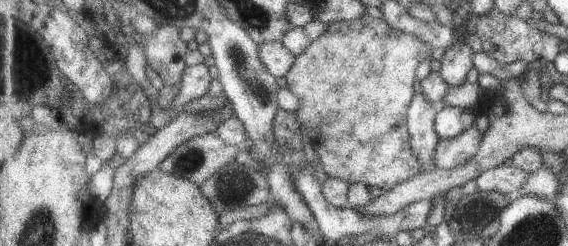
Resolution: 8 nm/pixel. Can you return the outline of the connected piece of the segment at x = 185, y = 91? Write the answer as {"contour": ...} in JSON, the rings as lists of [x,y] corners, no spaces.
{"contour":[[[207,65],[189,66],[183,75],[179,93],[167,108],[172,110],[177,109],[180,105],[185,107],[189,100],[207,96],[209,87],[211,87],[211,81],[211,73],[209,73]]]}

